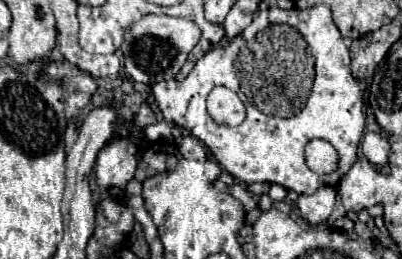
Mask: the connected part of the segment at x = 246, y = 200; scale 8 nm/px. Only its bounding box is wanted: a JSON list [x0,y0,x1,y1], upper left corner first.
[229,184,257,212]

